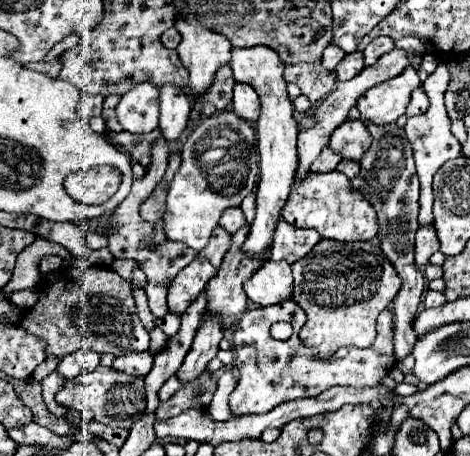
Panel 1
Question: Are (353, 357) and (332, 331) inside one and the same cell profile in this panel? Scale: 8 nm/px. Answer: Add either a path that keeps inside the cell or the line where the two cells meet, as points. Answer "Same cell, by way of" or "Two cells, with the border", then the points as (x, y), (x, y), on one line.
Two cells, with the border (310, 348), (316, 351), (320, 359), (329, 359), (341, 348), (352, 346), (365, 349), (370, 347), (375, 341)

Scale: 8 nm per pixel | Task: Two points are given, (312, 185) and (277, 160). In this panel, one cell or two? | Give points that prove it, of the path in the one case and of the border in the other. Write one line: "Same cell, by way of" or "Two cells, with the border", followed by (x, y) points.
Two cells, with the border (281, 220), (282, 209), (284, 208), (286, 201), (288, 200), (289, 194), (291, 193), (291, 188), (293, 186)

